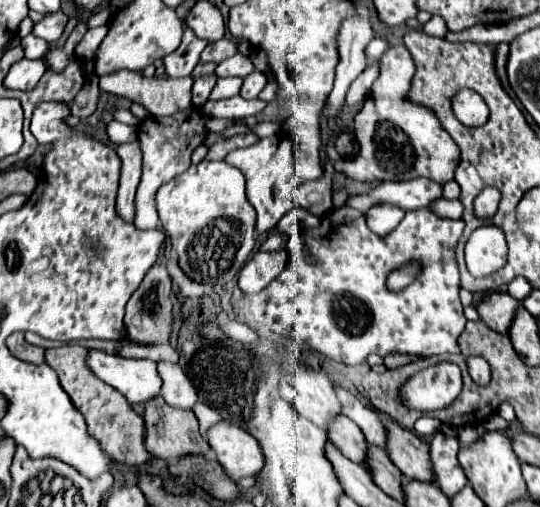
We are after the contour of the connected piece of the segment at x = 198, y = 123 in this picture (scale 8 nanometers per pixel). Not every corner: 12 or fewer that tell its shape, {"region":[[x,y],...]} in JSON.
{"region":[[197,109],[139,125],[135,229],[157,229],[155,193],[205,141]]}

